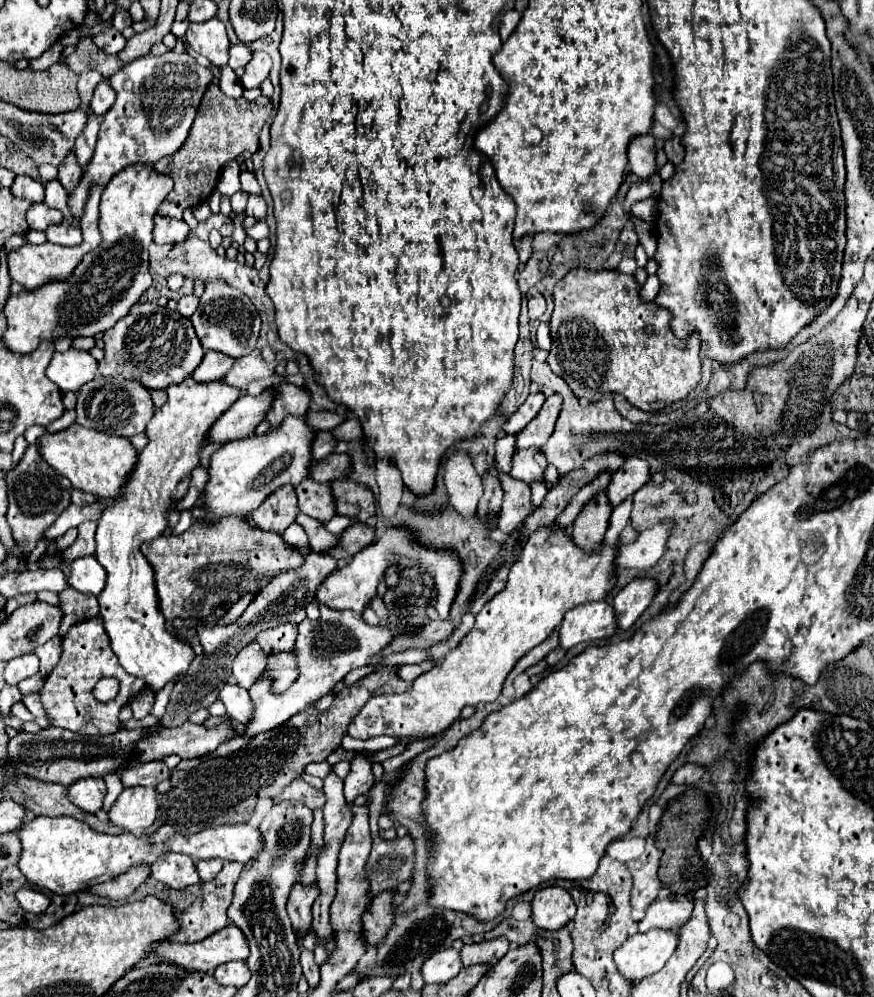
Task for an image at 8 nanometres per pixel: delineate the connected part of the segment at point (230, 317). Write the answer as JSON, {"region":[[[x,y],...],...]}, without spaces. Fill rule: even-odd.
{"region":[[[212,281],[206,285],[206,291],[200,297],[200,305],[190,317],[190,321],[204,349],[220,351],[234,359],[240,359],[256,349],[260,333],[260,315],[248,297],[244,297],[238,289],[226,285],[224,281]]]}

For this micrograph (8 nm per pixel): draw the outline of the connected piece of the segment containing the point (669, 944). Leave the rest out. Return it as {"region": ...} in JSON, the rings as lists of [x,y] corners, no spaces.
{"region":[[[666,929],[636,933],[614,951],[614,963],[626,979],[640,981],[664,967],[676,951],[676,943],[678,935]]]}

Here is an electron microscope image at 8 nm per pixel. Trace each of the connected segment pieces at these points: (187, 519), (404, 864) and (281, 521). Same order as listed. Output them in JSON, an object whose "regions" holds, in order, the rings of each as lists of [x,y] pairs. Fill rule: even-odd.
{"regions":[[[[198,499],[198,501],[195,502],[194,506],[193,506],[191,509],[184,510],[184,511],[181,513],[179,522],[178,522],[177,525],[172,529],[172,534],[174,534],[174,535],[180,535],[180,534],[182,534],[184,531],[186,531],[186,530],[190,527],[190,525],[191,525],[191,523],[192,523],[192,519],[193,519],[193,517],[192,517],[192,509],[193,509],[194,507],[198,507],[198,505],[200,505],[200,499]]],[[[410,835],[384,841],[374,837],[372,851],[366,861],[366,875],[370,883],[370,899],[382,891],[394,889],[402,881],[412,877],[414,867],[414,843]]],[[[282,485],[252,513],[258,529],[284,533],[298,515],[298,499],[292,485]]]]}

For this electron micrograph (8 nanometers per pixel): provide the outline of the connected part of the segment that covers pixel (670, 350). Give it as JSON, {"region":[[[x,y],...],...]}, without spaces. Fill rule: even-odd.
{"region":[[[572,269],[554,287],[554,313],[550,319],[552,349],[548,363],[554,373],[564,377],[578,399],[590,403],[598,401],[604,393],[620,393],[634,407],[642,411],[660,411],[674,401],[688,397],[700,381],[700,339],[694,333],[690,339],[680,341],[670,331],[670,313],[656,303],[644,303],[638,295],[640,287],[632,275],[616,271],[586,271]]]}

